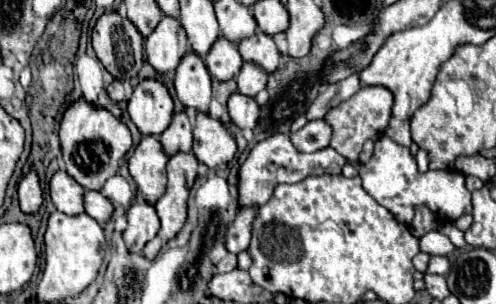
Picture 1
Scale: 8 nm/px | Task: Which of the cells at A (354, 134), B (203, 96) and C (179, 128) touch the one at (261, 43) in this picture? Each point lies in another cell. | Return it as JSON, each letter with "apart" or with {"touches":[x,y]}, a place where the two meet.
{"A":"apart","B":"apart","C":"apart"}

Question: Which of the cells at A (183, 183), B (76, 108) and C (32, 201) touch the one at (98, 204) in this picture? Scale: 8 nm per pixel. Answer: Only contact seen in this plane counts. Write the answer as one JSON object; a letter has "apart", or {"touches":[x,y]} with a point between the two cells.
{"A":"apart","B":{"touches":[92,189]},"C":"apart"}

